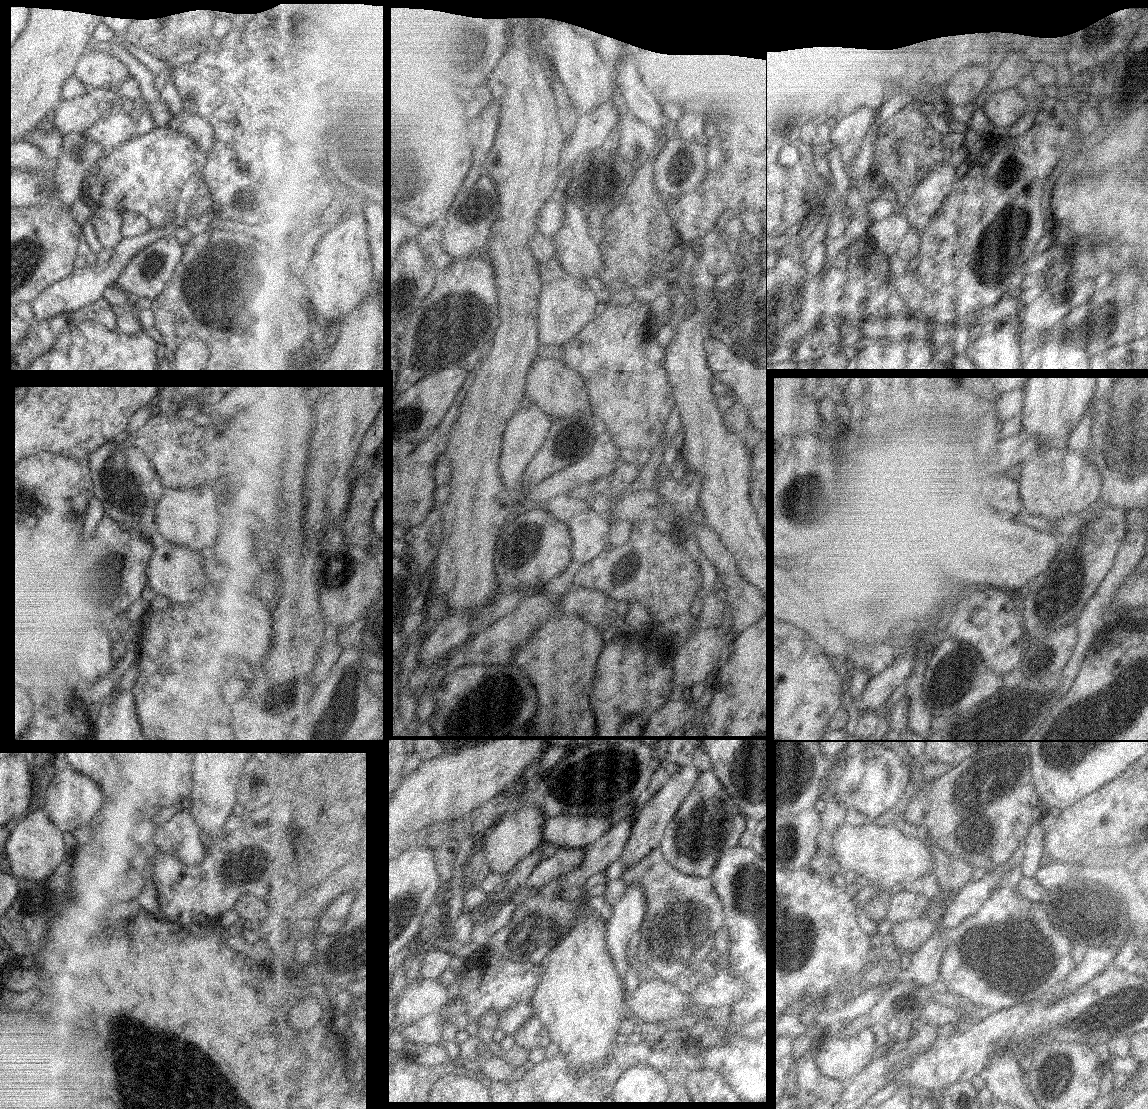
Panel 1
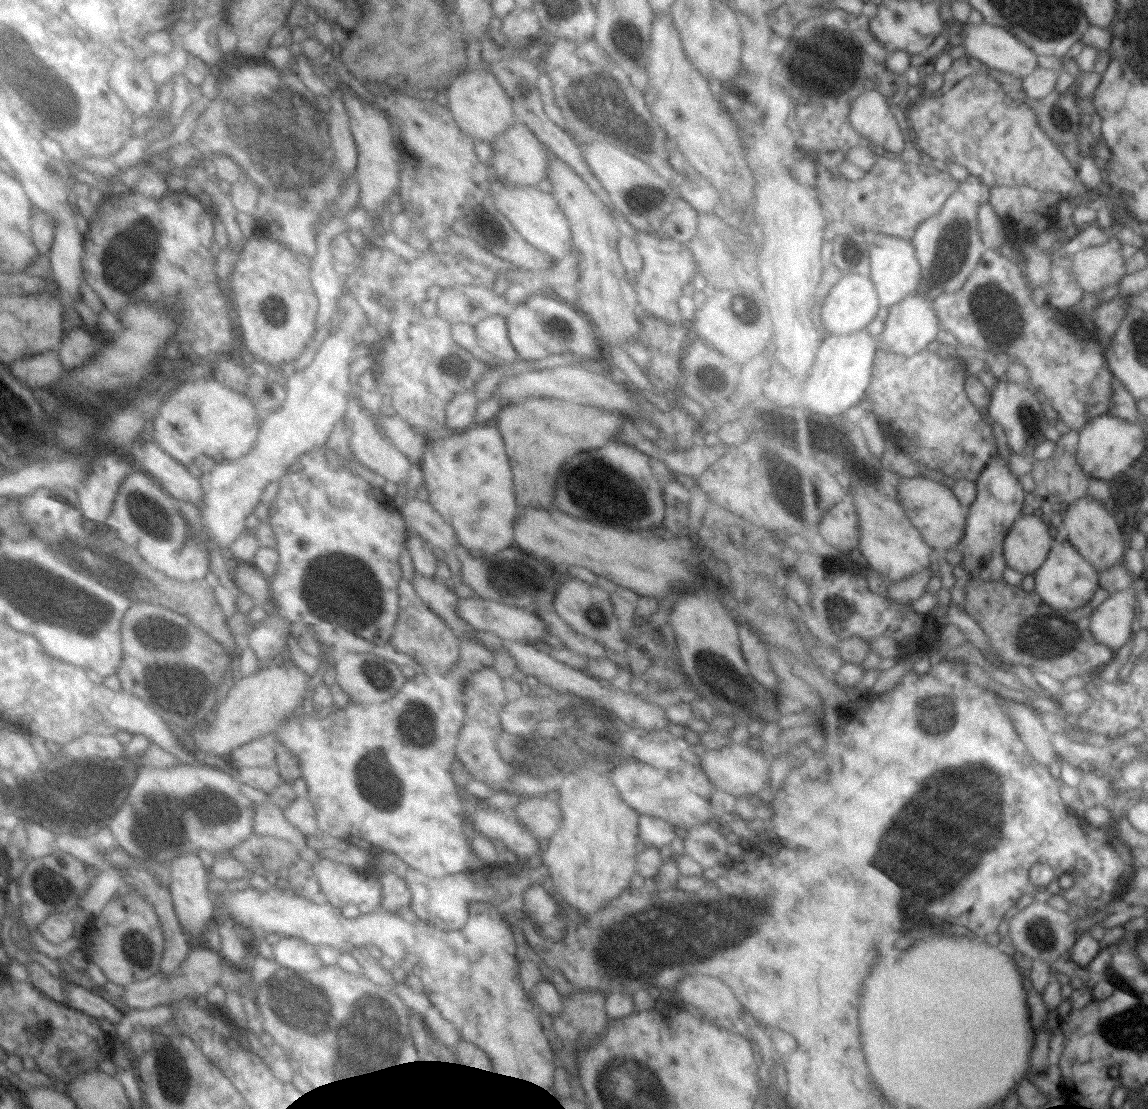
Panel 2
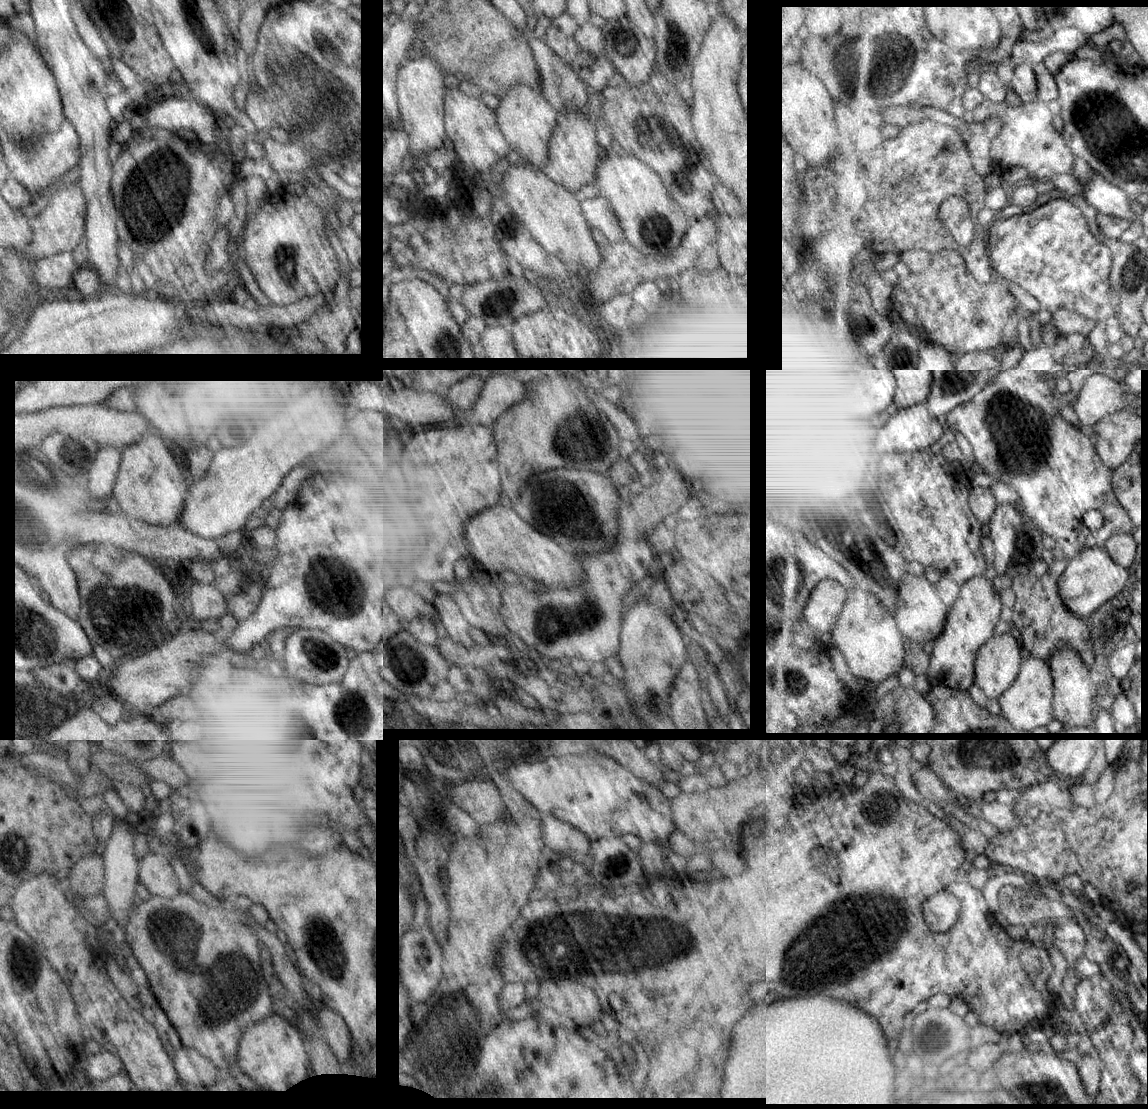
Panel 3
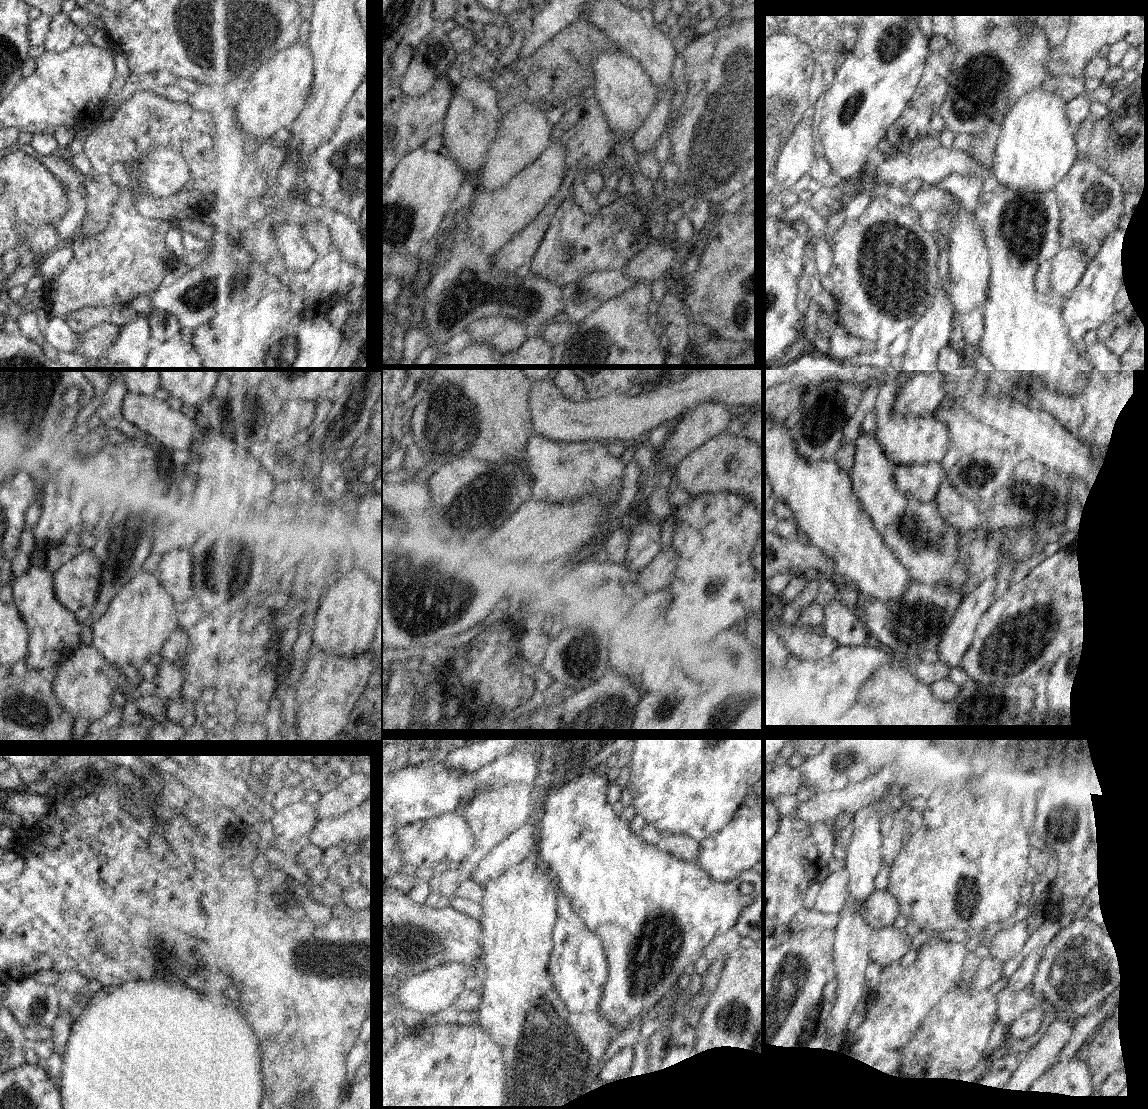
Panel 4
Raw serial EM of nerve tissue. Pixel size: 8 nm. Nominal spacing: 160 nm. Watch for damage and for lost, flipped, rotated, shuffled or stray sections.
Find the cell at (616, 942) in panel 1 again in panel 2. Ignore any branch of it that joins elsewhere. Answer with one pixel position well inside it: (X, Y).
(483, 691)

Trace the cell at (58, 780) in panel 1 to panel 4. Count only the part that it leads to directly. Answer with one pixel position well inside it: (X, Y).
(5, 630)

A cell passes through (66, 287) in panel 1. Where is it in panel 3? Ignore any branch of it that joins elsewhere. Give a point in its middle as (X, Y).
(1110, 200)

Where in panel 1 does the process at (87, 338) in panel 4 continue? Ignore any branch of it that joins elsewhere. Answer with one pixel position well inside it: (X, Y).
(122, 479)

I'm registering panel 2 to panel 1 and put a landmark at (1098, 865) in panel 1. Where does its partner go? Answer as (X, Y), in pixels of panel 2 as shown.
(69, 741)

